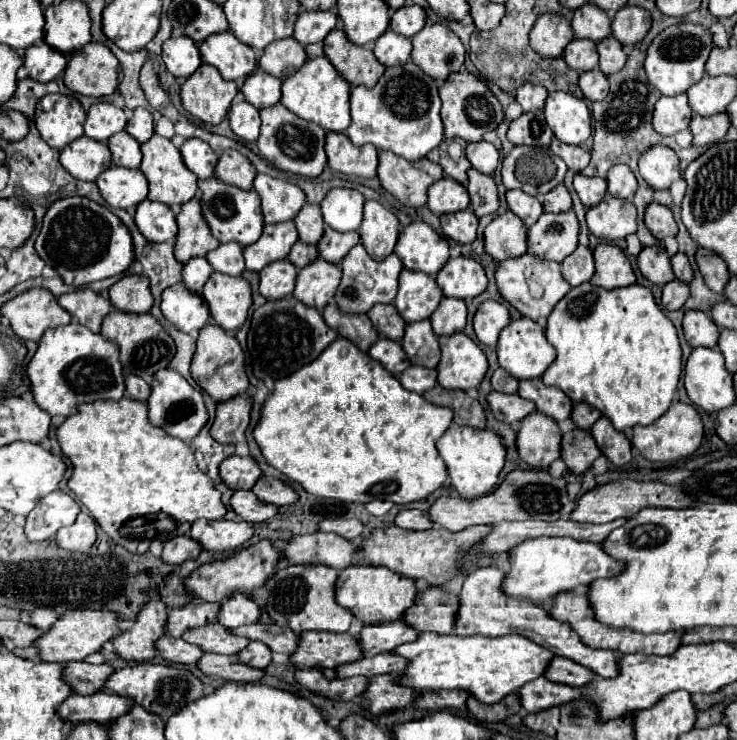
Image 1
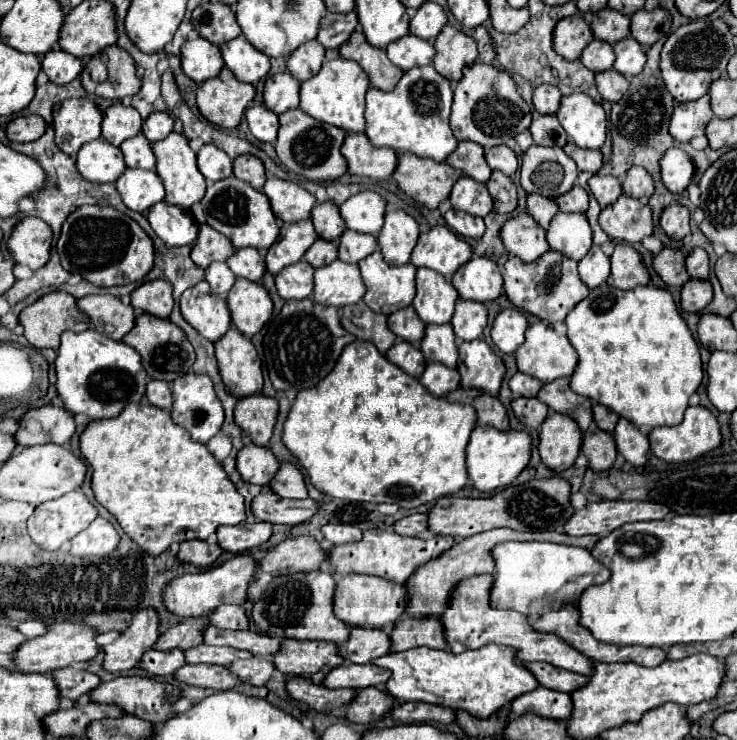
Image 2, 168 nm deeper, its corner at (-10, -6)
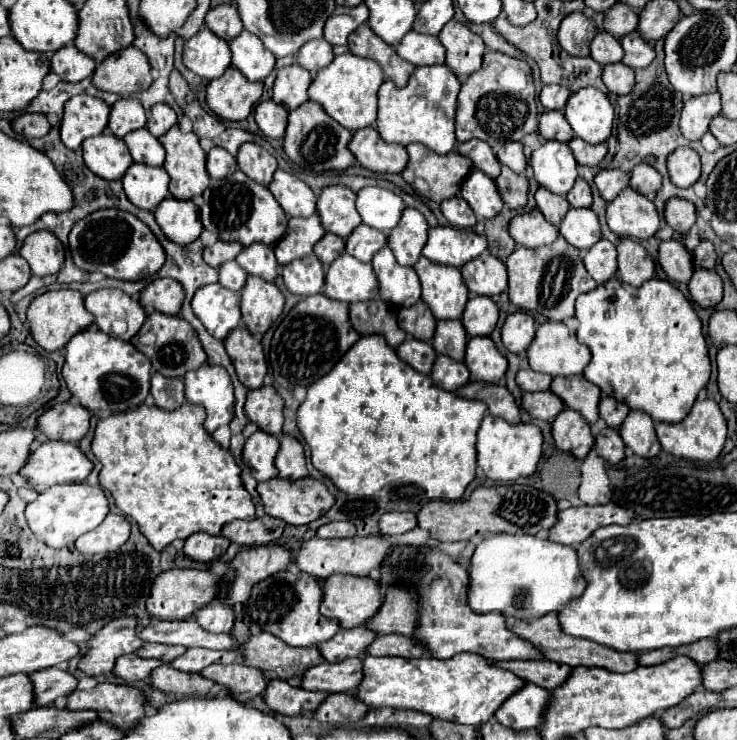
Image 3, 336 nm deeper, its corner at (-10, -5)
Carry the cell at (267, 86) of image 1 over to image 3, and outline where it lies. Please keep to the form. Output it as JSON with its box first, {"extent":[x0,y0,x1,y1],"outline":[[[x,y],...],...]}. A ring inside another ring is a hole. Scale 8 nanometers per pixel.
{"extent":[272,64,312,110],"outline":[[[298,64],[284,66],[278,70],[274,82],[272,100],[286,110],[296,110],[302,102],[308,100],[308,86],[312,84],[312,74]]]}

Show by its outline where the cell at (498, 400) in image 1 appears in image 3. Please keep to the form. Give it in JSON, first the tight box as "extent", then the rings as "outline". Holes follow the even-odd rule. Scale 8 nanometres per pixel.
{"extent":[522,390,564,422],"outline":[[[546,390],[546,392],[526,392],[522,396],[522,408],[532,418],[552,422],[564,410],[564,402],[556,394],[552,394],[552,390]]]}

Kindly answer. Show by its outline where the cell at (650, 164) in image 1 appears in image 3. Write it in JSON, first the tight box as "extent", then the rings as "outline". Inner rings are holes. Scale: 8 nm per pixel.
{"extent":[668,148,700,188],"outline":[[[678,148],[668,156],[668,172],[678,188],[688,188],[700,178],[700,156],[692,148]]]}

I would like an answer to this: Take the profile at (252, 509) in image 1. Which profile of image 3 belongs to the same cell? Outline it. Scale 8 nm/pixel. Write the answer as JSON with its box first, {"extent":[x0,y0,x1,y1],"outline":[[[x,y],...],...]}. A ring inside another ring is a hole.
{"extent":[258,476,334,524],"outline":[[[310,476],[302,480],[282,480],[282,478],[272,478],[266,482],[258,484],[258,494],[264,502],[266,514],[284,520],[286,524],[310,524],[312,520],[318,520],[324,512],[328,512],[334,506],[334,496],[328,492],[326,484],[320,480],[314,480]]]}

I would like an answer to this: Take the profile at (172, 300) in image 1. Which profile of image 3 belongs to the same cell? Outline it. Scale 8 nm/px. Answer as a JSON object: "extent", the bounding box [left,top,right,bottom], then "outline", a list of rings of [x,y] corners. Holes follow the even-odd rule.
{"extent":[192,284,240,340],"outline":[[[208,284],[196,290],[192,310],[214,338],[224,340],[240,322],[240,296],[220,284]]]}

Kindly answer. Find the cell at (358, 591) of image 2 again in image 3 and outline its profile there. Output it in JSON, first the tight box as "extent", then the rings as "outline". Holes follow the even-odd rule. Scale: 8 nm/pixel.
{"extent":[320,574,382,628],"outline":[[[332,574],[324,580],[322,586],[322,604],[320,614],[326,618],[336,618],[342,628],[356,628],[362,626],[370,616],[374,616],[382,604],[380,600],[380,588],[376,580],[370,576],[350,576],[350,574]]]}

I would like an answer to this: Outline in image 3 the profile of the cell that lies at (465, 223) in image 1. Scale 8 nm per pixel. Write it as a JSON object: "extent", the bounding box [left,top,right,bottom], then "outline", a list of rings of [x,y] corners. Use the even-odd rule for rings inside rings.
{"extent":[442,198,476,228],"outline":[[[448,198],[442,202],[442,214],[454,228],[472,228],[476,224],[476,216],[464,198]]]}

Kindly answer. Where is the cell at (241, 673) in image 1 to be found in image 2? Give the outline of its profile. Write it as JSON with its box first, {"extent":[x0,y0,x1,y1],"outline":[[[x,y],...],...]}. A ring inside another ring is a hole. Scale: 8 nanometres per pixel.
{"extent":[174,663,240,691],"outline":[[[204,663],[184,665],[174,673],[174,677],[180,679],[182,683],[196,685],[196,687],[210,687],[214,691],[234,689],[240,681],[240,679],[236,679],[236,675],[232,675],[232,671],[228,671],[228,667],[204,665]]]}

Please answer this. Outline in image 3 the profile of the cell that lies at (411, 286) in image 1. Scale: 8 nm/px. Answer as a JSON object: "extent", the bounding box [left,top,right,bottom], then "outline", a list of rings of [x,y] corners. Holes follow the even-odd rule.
{"extent":[414,256,470,318],"outline":[[[420,256],[414,270],[422,282],[422,300],[430,306],[434,318],[460,318],[470,298],[460,268],[436,264]]]}

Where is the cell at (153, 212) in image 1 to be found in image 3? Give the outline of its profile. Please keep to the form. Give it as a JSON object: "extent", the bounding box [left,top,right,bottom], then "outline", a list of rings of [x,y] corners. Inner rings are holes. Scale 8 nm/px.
{"extent":[156,198,202,244],"outline":[[[166,198],[156,210],[156,220],[164,234],[176,244],[190,244],[202,232],[198,206],[192,200],[180,202],[176,198]]]}

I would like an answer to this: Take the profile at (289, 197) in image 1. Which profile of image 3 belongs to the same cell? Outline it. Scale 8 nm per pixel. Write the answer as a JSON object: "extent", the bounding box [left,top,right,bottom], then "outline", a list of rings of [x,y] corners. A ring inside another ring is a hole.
{"extent":[268,170,316,218],"outline":[[[276,170],[274,180],[268,188],[290,218],[312,216],[316,212],[316,196],[312,188],[290,172]]]}

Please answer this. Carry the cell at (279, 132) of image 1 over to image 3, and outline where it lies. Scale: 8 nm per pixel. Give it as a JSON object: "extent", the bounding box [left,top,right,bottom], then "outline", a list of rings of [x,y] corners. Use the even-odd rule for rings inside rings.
{"extent":[284,100,356,172],"outline":[[[308,100],[300,108],[292,110],[288,116],[288,128],[284,134],[284,152],[290,156],[294,164],[308,172],[324,172],[324,170],[346,170],[350,168],[356,158],[348,150],[348,142],[352,132],[332,120],[320,104]]]}

